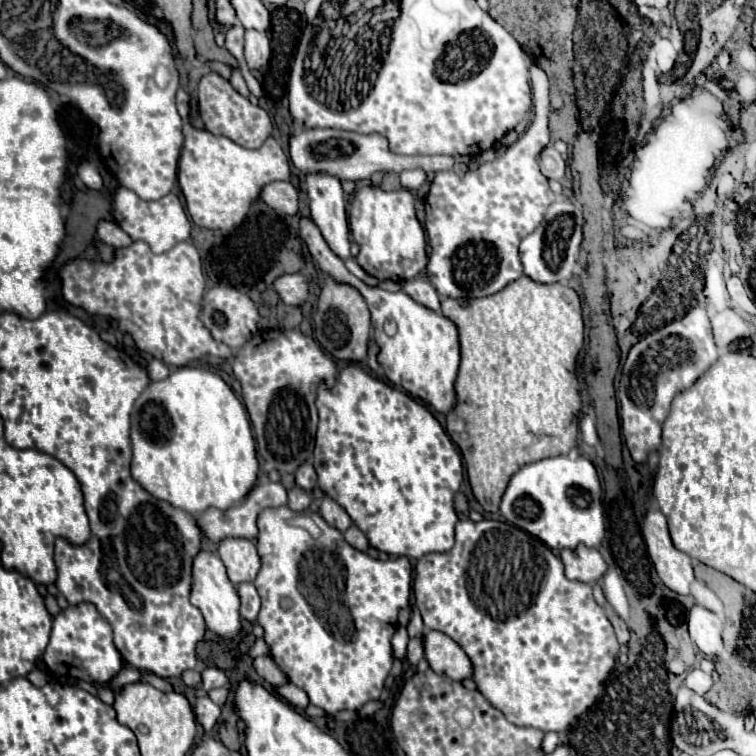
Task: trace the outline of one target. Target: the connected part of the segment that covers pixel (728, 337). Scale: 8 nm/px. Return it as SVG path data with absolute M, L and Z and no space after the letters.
M726 308L726 310L718 312L712 318L712 328L714 328L716 344L720 348L730 344L736 338L746 338L746 336L752 334L752 324L732 308Z

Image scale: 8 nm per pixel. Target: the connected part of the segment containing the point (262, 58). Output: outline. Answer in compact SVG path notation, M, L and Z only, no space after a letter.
M246 30L246 44L244 44L244 56L246 62L252 70L260 70L268 64L272 54L270 48L270 40L266 36L266 32L258 32L258 30Z

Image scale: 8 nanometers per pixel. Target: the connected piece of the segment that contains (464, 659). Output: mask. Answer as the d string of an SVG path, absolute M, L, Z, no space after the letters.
M442 632L424 634L424 652L430 668L436 674L448 676L456 682L468 680L474 674L474 666L466 652L450 636Z

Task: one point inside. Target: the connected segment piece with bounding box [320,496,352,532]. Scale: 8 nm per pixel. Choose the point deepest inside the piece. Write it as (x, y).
(333, 514)

